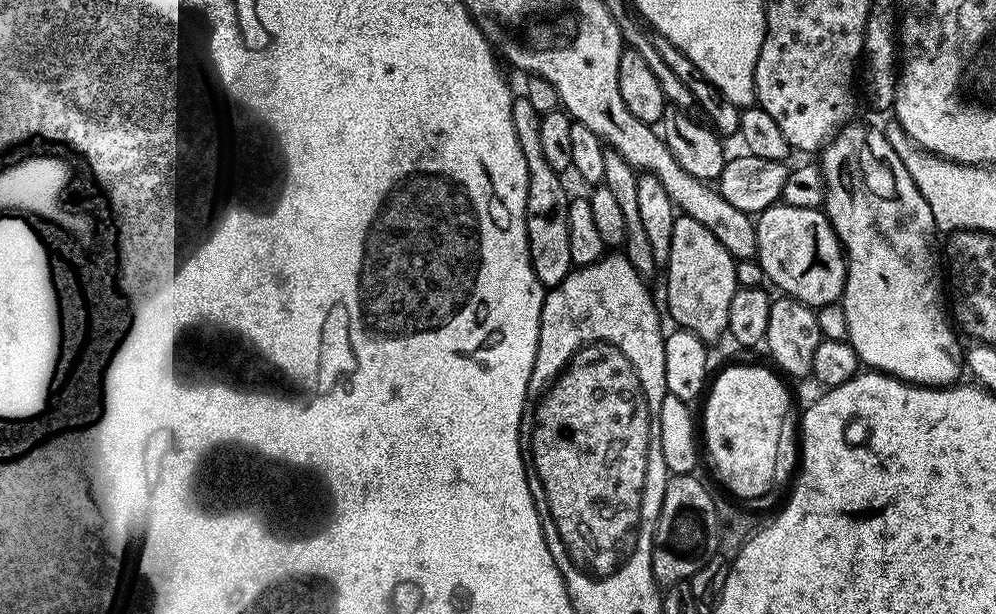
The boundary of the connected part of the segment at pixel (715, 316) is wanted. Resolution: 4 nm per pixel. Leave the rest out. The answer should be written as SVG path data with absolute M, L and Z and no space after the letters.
M683 214L677 215L674 235L670 237L670 258L666 265L668 285L664 288L668 295L668 312L677 329L693 332L709 346L715 345L715 340L725 339L730 318L730 298L734 298L738 287L735 278L736 263L726 246L722 246L722 242L718 242L718 238L714 238L714 234L702 226L702 222Z

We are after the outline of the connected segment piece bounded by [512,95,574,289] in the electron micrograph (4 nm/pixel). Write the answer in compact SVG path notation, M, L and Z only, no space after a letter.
M517 95L512 101L512 117L514 118L514 132L518 134L518 146L522 146L522 154L526 158L528 167L528 217L526 218L526 230L528 231L528 253L532 259L534 274L544 285L545 289L555 288L563 282L574 265L570 258L570 214L568 205L570 195L564 189L561 173L546 162L546 154L542 150L542 130L540 129L541 109L536 109L536 104L528 96Z

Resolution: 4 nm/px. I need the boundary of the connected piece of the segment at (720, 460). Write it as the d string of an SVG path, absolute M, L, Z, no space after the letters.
M736 364L726 369L717 380L715 377L711 381L703 401L702 444L707 459L708 456L712 459L717 478L744 500L756 500L767 494L780 456L784 419L788 416L788 388L768 368Z

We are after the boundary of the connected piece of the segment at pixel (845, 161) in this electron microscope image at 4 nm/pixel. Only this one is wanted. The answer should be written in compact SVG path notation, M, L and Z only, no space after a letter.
M859 122L844 125L839 134L824 145L819 153L818 163L820 173L824 176L825 187L822 208L828 221L832 223L832 228L836 232L836 237L840 239L840 246L846 255L842 303L846 310L847 341L855 350L856 357L859 358L865 369L884 372L888 376L905 380L908 384L919 384L922 388L947 388L955 385L961 379L960 368L962 372L965 367L964 353L962 344L956 341L957 333L954 331L954 324L950 319L949 309L946 307L946 280L942 275L941 261L938 259L938 240L936 244L938 229L934 222L934 214L930 214L930 206L926 206L926 198L922 198L918 186L914 186L914 178L910 178L910 170L906 170L902 158L898 158L894 146L890 146L890 142L884 137L884 133L879 127L871 128L870 125L859 124Z

